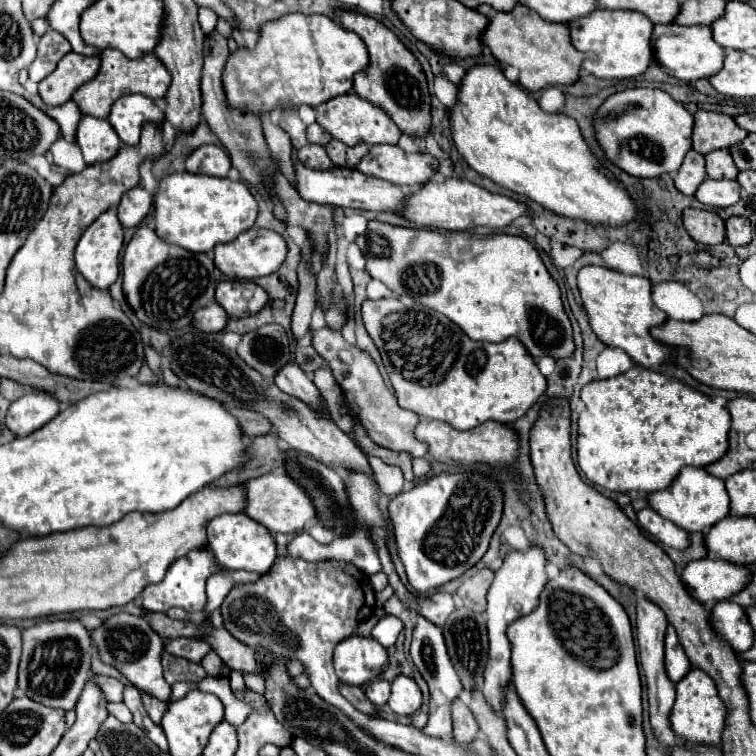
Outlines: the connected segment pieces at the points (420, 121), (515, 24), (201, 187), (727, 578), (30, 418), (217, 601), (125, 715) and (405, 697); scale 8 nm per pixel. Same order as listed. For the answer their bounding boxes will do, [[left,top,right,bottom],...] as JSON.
[[334,8,430,134],[476,4,582,90],[154,172,258,252],[680,558,750,604],[6,394,58,438],[204,572,264,614],[108,702,132,722],[388,676,422,716]]

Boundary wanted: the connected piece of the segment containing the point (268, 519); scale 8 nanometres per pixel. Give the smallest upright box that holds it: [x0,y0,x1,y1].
[242,474,316,534]

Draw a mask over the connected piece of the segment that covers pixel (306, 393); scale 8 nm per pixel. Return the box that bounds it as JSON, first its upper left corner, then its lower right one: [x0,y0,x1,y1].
[274,362,320,406]

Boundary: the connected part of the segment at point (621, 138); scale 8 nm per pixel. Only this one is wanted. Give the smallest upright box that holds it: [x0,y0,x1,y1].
[594,88,694,178]

